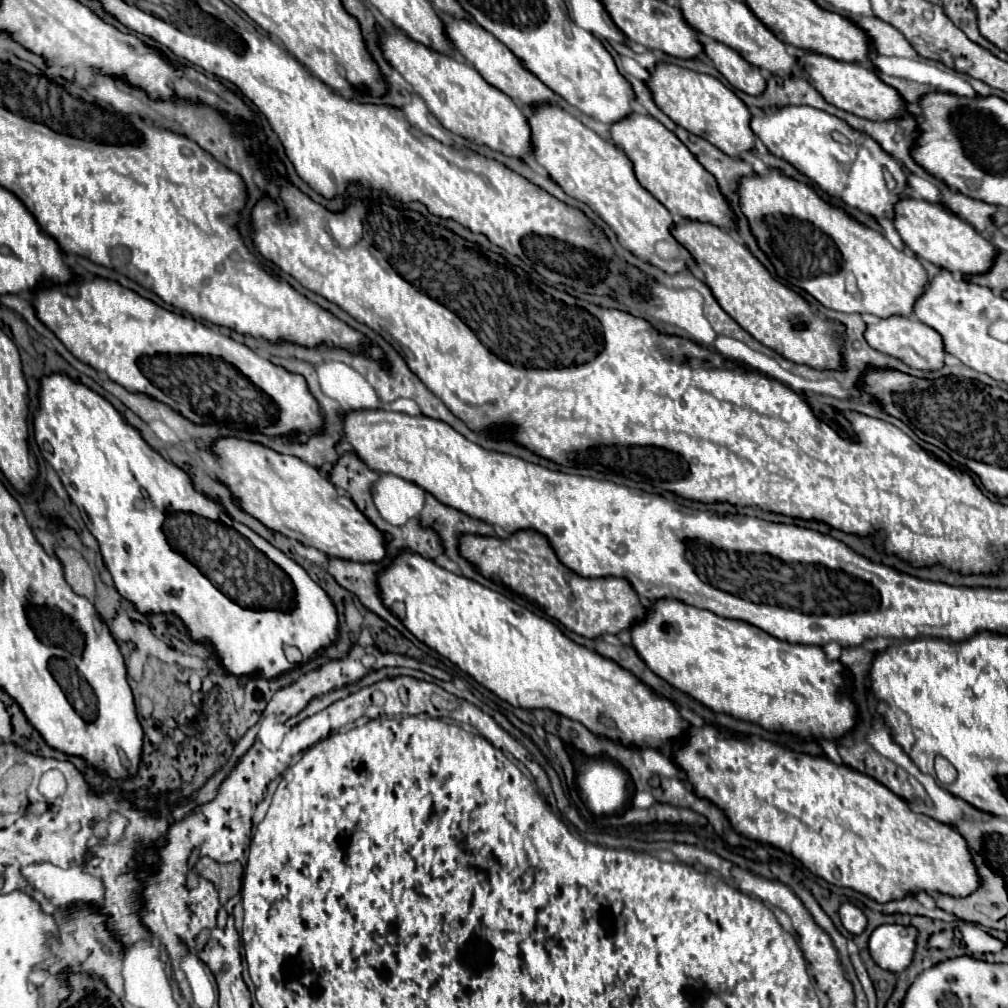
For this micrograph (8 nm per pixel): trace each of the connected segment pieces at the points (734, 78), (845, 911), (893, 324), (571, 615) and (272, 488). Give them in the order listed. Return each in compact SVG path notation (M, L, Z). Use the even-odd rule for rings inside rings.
M708 41L704 45L706 55L714 61L716 69L730 81L732 87L748 93L748 95L762 95L766 89L766 79L762 77L760 69L750 65L742 55L718 41Z
M844 903L840 907L840 921L846 927L846 931L852 935L860 935L866 929L864 913L858 907L854 907L852 903Z
M914 315L912 317L888 317L888 319L882 319L880 323L872 323L868 325L864 337L872 349L904 361L912 369L940 371L944 367L946 351L944 351L942 335L934 331L932 327L924 325L922 321L918 321Z
M518 531L510 539L498 537L474 537L462 535L460 553L484 575L500 577L506 587L518 595L536 601L544 613L566 629L584 635L588 639L602 637L606 633L618 635L620 631L632 629L646 617L646 607L636 595L634 587L620 577L600 577L584 579L574 571L566 569L552 551L546 537L534 531Z
M238 437L218 441L214 453L222 467L220 481L230 487L236 503L268 529L296 539L306 547L314 547L328 557L356 563L384 561L384 533L368 521L350 497L340 497L332 481L318 469L306 465L298 457L282 455L260 443L240 441Z

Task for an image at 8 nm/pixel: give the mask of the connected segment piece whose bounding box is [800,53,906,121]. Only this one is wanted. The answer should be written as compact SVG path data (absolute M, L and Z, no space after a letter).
M804 53L800 57L800 65L806 77L812 81L812 85L818 89L818 93L838 109L844 109L848 113L872 121L890 121L906 113L906 101L902 99L902 95L894 87L886 85L874 69L862 67L858 63L836 61L832 57L818 55L818 53Z

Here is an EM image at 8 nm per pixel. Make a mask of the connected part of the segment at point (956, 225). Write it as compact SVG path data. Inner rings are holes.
M904 197L896 205L894 227L898 229L902 241L908 249L912 249L918 257L934 263L940 269L962 275L984 275L992 269L998 249L988 241L986 235L978 233L970 223L962 221L952 211L932 205L928 201L918 201L912 197Z

